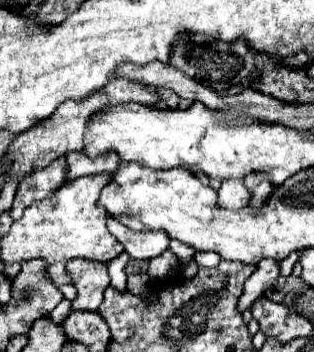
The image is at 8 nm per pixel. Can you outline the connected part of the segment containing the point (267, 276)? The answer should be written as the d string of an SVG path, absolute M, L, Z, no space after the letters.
M263 259L257 269L253 271L253 275L245 281L245 291L239 297L237 303L237 311L243 313L247 307L251 307L251 303L263 295L263 291L279 277L279 263L273 259Z

